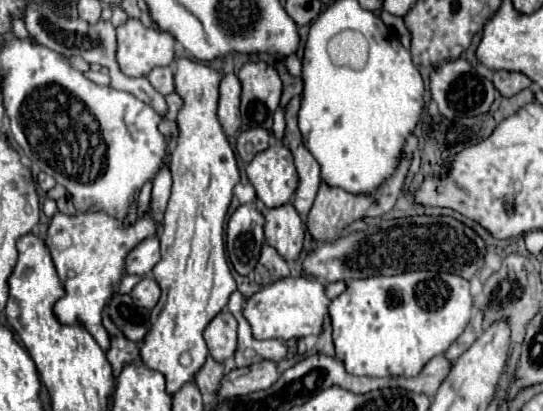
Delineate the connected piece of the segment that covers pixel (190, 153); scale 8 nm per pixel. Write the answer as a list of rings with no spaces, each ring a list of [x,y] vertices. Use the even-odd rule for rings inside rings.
[[[185,58],[177,60],[175,66],[175,92],[183,98],[185,106],[179,110],[177,124],[179,124],[179,138],[175,142],[175,148],[171,152],[171,176],[173,176],[173,188],[171,198],[165,210],[163,230],[159,232],[161,242],[161,260],[153,268],[153,278],[157,280],[161,288],[161,298],[157,306],[151,310],[149,322],[149,334],[143,338],[139,346],[139,354],[145,366],[159,370],[167,380],[167,392],[175,394],[183,384],[193,380],[193,376],[201,370],[207,358],[207,344],[203,340],[203,330],[207,324],[227,306],[227,300],[231,292],[237,288],[235,278],[231,276],[231,270],[225,260],[225,240],[223,240],[223,228],[225,228],[225,216],[233,198],[233,186],[239,182],[239,170],[235,162],[235,154],[227,142],[227,136],[221,130],[221,124],[217,120],[217,100],[219,100],[219,82],[221,72],[215,72],[213,68],[191,62]]]

